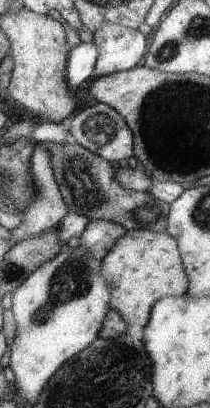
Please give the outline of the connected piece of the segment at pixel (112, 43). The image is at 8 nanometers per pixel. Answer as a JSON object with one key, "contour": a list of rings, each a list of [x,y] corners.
{"contour":[[[102,24],[92,36],[92,44],[98,50],[92,76],[100,78],[140,66],[140,60],[146,54],[148,38],[144,38],[138,30],[118,24]]]}

